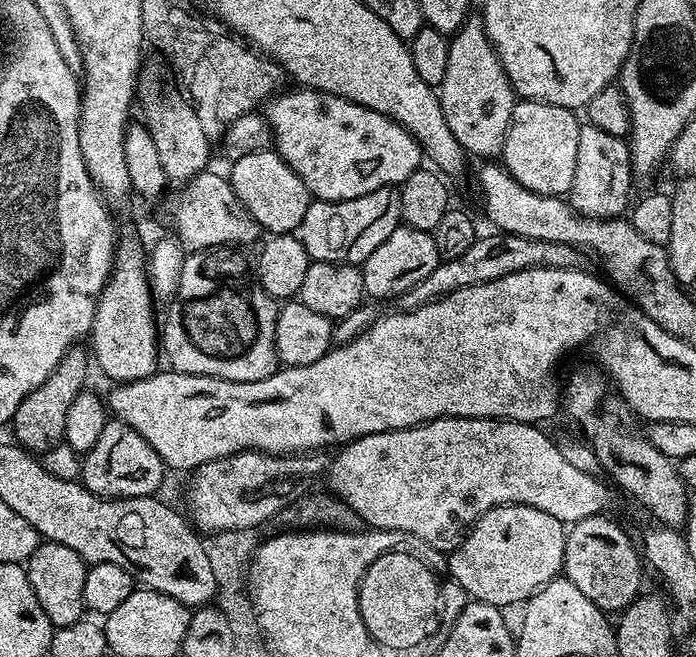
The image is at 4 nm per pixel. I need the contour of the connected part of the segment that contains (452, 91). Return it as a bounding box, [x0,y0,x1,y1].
[438,14,518,157]

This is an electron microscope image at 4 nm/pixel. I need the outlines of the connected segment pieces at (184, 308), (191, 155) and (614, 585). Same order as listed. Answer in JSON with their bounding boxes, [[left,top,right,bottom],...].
[[162,246,280,382],[138,72,210,184],[562,516,644,612]]

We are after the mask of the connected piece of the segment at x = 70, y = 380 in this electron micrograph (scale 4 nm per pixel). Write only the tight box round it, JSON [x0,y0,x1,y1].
[12,345,90,454]

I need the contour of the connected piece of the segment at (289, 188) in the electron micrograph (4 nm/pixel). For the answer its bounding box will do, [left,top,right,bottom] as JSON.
[230,151,314,234]

